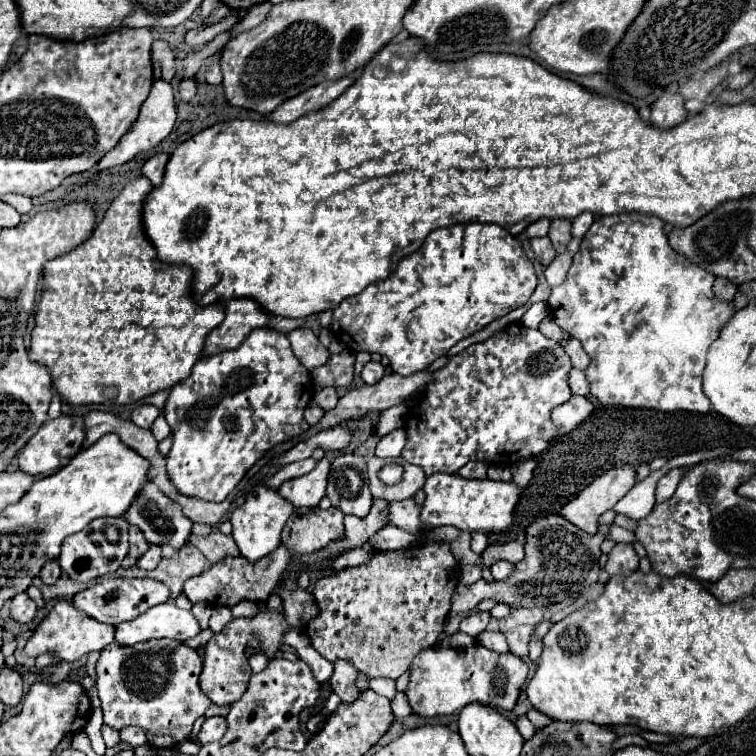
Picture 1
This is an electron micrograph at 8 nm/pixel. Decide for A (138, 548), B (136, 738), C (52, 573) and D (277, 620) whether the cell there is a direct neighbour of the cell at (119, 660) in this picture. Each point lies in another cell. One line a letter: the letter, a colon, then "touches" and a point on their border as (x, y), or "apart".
A: apart
B: touches (136, 726)
C: apart
D: touches (198, 681)

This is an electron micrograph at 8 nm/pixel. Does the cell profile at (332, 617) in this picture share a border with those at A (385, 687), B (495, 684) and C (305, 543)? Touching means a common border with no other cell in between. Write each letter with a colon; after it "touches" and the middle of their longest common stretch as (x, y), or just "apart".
A: touches (384, 676)
B: touches (419, 652)
C: apart

